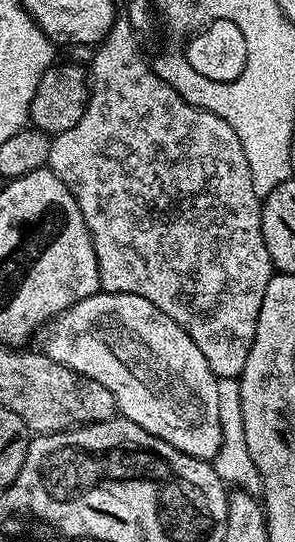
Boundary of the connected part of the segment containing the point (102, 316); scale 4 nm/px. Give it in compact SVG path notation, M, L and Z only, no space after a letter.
M101 291L79 300L43 328L43 353L111 389L117 410L135 425L196 459L212 461L221 448L219 385L199 345L147 297Z

